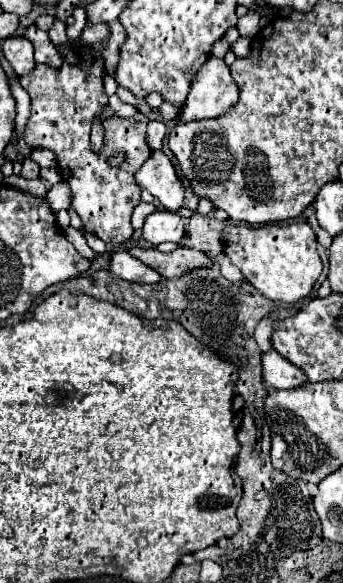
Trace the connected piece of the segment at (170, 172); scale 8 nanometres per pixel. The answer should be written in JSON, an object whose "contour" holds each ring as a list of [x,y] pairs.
{"contour":[[[156,150],[150,160],[146,160],[146,164],[136,172],[136,180],[144,190],[158,198],[166,210],[176,212],[182,208],[186,188],[178,178],[174,164],[162,150]]]}

